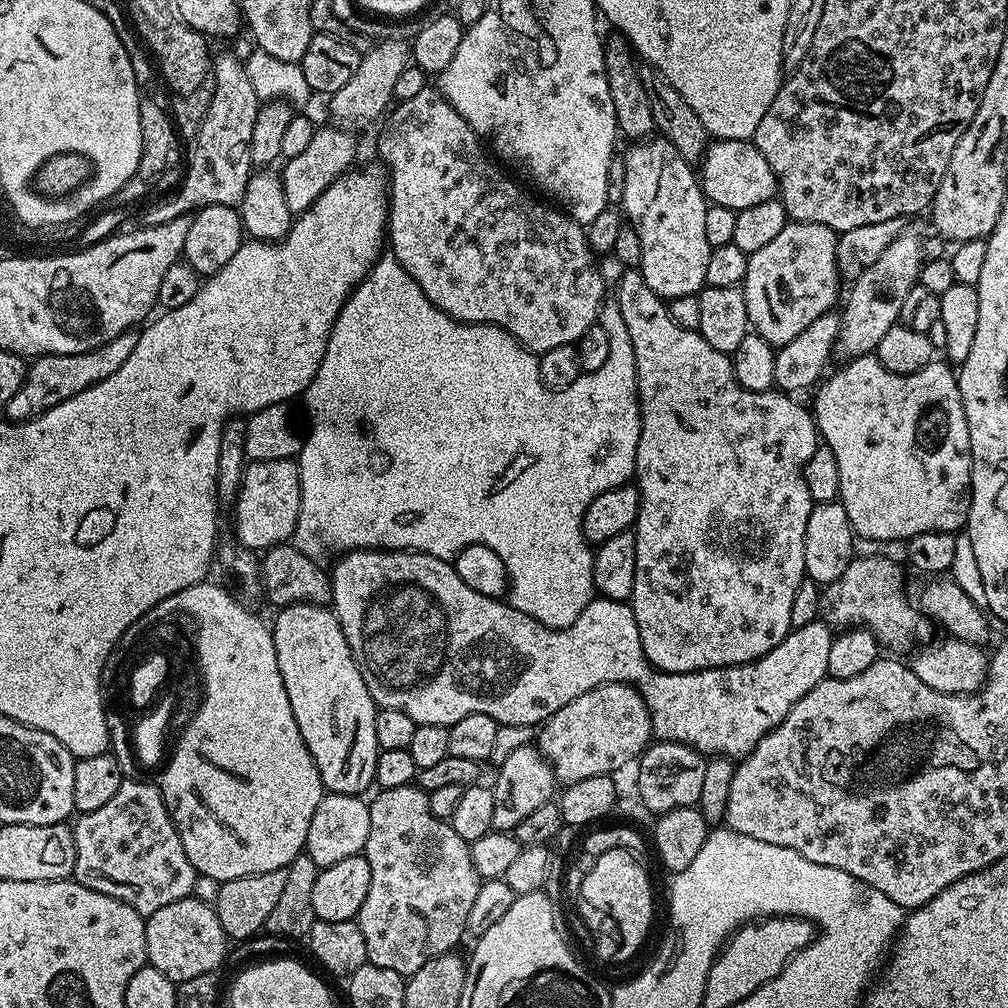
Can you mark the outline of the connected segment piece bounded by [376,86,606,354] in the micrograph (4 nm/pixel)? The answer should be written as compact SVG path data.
M429 86L418 94L414 94L414 98L399 101L387 113L383 124L384 129L380 132L380 141L377 142L376 148L380 151L381 158L379 159L386 165L388 173L386 240L390 245L391 255L395 256L397 262L404 267L406 274L410 274L410 278L414 278L414 282L422 286L422 294L426 294L426 298L430 298L430 302L434 302L434 306L438 306L438 310L442 310L450 318L460 320L464 324L493 324L506 330L530 352L543 354L546 350L554 350L557 346L576 344L580 341L582 334L586 334L586 330L590 330L590 326L599 321L600 313L606 303L604 276L596 269L597 257L588 244L585 225L573 220L559 207L537 198L531 191L528 193L526 189L519 188L503 172L505 169L489 155L476 131L466 122L466 118L462 118L462 114L458 114L458 110L454 110L454 106L450 106L448 99L435 87Z

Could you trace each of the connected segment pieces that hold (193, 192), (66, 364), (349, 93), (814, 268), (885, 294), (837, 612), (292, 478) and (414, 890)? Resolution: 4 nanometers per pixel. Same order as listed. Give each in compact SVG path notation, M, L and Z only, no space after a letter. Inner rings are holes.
M228 50L213 59L210 73L216 79L214 94L208 113L201 123L194 143L192 157L187 157L186 171L175 189L173 200L156 204L144 212L143 223L165 224L179 216L187 216L197 210L217 204L236 208L246 194L246 182L252 177L254 165L250 158L250 142L254 134L254 118L261 101L256 99L254 86L246 78L244 60L235 51Z
M95 351L85 352L80 356L35 357L27 365L24 381L18 394L14 394L14 398L10 398L10 402L6 402L6 406L2 410L3 415L13 422L33 420L46 410L58 406L58 402L66 402L66 398L70 398L74 394L82 394L82 390L89 388L92 384L110 378L110 374L114 374L116 367L110 364L100 372L100 356L101 353Z
M384 40L373 43L372 49L363 53L358 66L358 74L342 86L342 90L331 93L328 108L332 111L333 121L348 122L344 120L376 120L389 111L394 100L394 86L398 83L398 74L409 67L410 48L407 43L400 40Z
M785 224L782 234L777 234L762 250L751 253L746 266L746 278L742 291L746 298L746 314L749 325L759 336L766 338L774 346L790 342L790 338L798 338L810 322L822 318L822 314L833 311L837 307L836 295L840 292L842 277L836 261L837 233L821 224Z
M904 231L890 246L886 246L886 251L874 266L866 266L866 270L851 281L849 288L852 289L848 292L844 312L839 313L840 329L834 349L837 357L855 358L875 353L878 342L882 342L882 334L897 324L902 314L902 302L920 278L920 265L924 260L921 241L921 234Z
M857 555L842 570L842 578L826 585L822 592L822 616L829 625L840 630L847 630L853 626L868 628L885 649L904 648L911 636L920 632L920 620L922 613L915 603L908 601L904 593L904 572L892 560L884 556L860 556Z
M295 459L251 461L236 493L236 536L239 547L267 550L293 539L300 513L300 466Z
M415 783L407 784L406 786L398 786L397 788L382 788L379 789L375 793L376 797L371 797L370 803L368 805L368 809L370 810L370 834L366 838L366 846L363 850L363 855L366 858L366 862L370 862L370 891L366 894L366 902L362 902L362 910L360 911L360 915L358 917L358 923L360 929L362 930L362 938L366 938L366 954L368 955L368 963L373 964L374 966L382 966L386 970L394 970L398 973L399 976L409 977L414 975L418 970L422 970L422 966L426 966L426 962L430 958L434 958L435 956L442 955L443 952L451 952L457 946L456 943L460 940L460 935L463 937L466 932L466 917L470 915L470 909L472 904L474 903L474 897L478 894L478 890L480 889L480 885L482 883L480 875L478 874L478 870L474 870L474 862L470 858L470 844L469 841L463 840L462 838L458 838L458 834L452 828L451 823L446 820L440 820L435 816L434 813L430 810L430 802L428 801L428 793L424 791L423 788L417 786Z

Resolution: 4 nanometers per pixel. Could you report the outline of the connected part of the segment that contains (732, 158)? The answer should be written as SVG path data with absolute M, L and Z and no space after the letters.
M713 139L698 165L698 179L711 203L732 208L737 213L746 210L746 206L758 206L758 202L774 200L778 196L776 176L770 170L770 162L762 158L755 144L746 140Z

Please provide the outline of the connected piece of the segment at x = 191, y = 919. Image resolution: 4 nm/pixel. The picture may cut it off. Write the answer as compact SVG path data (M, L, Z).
M195 898L170 902L170 906L154 910L154 914L145 919L144 929L148 964L176 984L198 978L198 974L216 972L230 947L228 935L222 930L222 922L218 922L215 907Z

